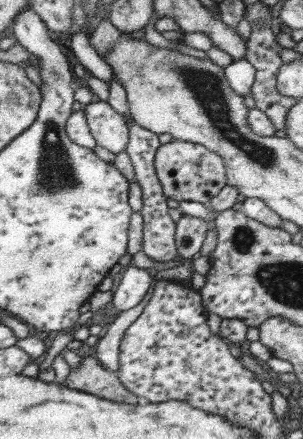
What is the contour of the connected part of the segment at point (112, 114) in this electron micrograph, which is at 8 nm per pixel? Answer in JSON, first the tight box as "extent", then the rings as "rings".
{"extent":[84,100,131,154],"rings":[[[96,100],[84,107],[98,145],[116,154],[126,151],[131,130],[125,117],[108,101]]]}

